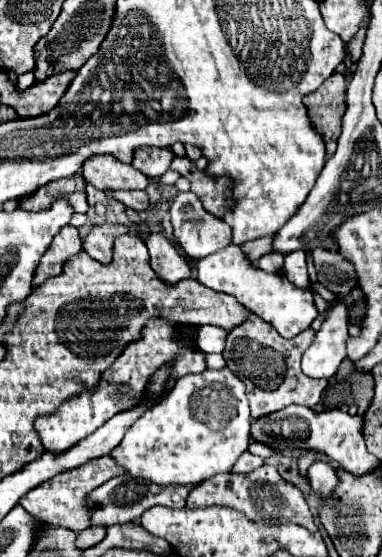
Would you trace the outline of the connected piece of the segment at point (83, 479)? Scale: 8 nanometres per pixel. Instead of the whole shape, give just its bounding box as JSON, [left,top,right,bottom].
[19,456,123,532]

